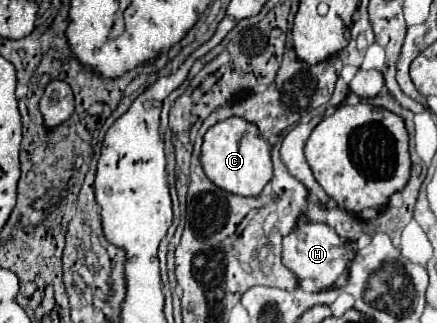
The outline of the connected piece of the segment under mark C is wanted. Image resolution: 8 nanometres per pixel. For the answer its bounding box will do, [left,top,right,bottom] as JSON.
[201,117,273,197]

